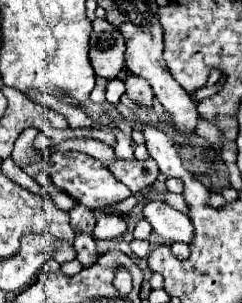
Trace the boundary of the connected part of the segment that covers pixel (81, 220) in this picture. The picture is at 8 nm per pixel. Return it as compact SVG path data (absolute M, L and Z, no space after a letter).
M76 205L70 215L76 215L76 217L78 217L78 219L76 219L76 227L72 227L72 229L80 229L80 231L92 235L92 231L94 231L94 227L96 227L96 217L94 217L92 209L82 207L82 205Z

